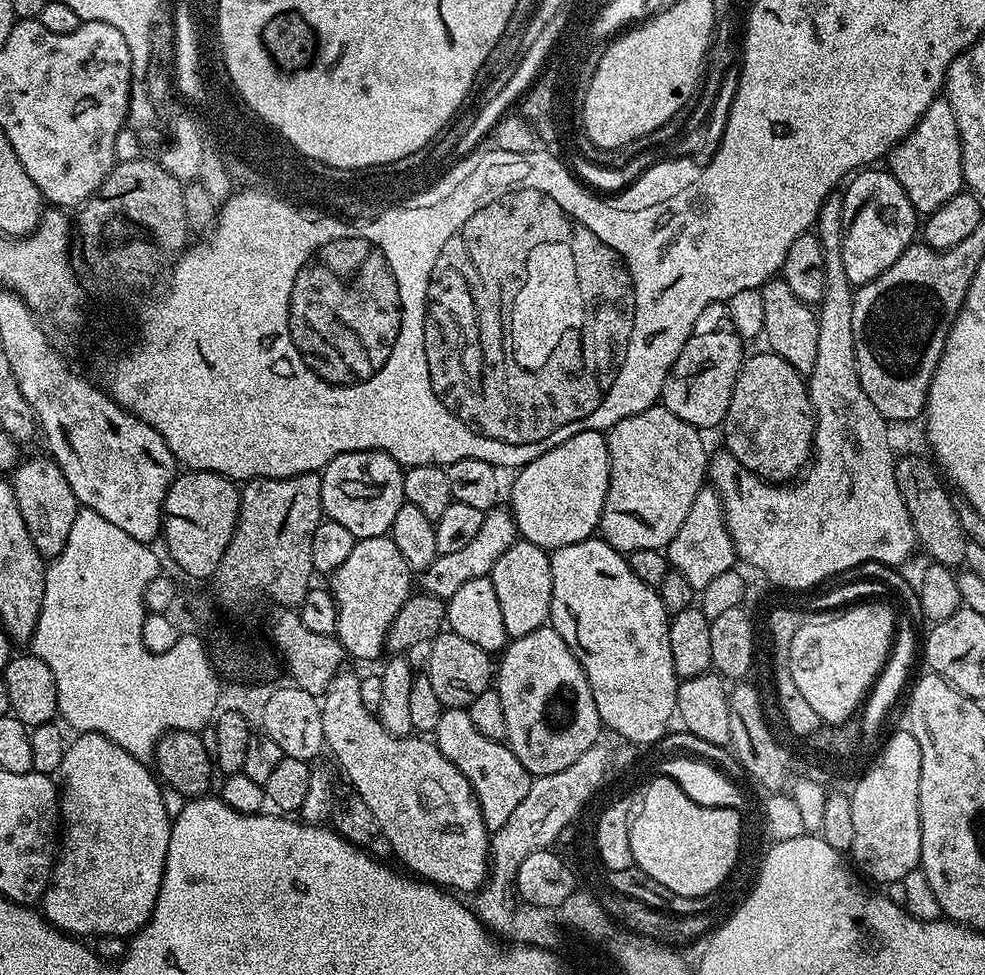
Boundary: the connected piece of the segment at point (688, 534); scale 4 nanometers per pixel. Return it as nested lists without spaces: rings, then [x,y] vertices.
[[[705,486],[698,490],[698,498],[694,498],[690,514],[686,514],[678,534],[674,534],[674,538],[668,543],[666,555],[671,571],[683,574],[690,581],[690,586],[697,590],[710,586],[710,582],[714,582],[718,574],[733,571],[737,567],[734,542],[728,533],[722,502],[715,488]]]

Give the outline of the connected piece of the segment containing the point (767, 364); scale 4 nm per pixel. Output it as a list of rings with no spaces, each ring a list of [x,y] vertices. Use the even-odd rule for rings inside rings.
[[[763,350],[757,356],[749,355],[736,374],[736,385],[730,398],[730,406],[726,410],[726,418],[722,425],[724,432],[723,447],[746,470],[753,472],[762,480],[769,482],[788,482],[799,477],[809,463],[812,454],[812,429],[814,417],[812,403],[808,397],[808,386],[805,377],[771,350]]]

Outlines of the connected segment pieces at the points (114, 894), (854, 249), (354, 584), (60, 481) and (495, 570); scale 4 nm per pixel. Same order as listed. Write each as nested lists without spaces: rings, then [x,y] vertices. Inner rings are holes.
[[[82,732],[75,737],[76,741],[69,743],[64,749],[64,757],[60,763],[58,773],[59,788],[58,799],[60,801],[60,818],[62,821],[62,843],[58,848],[56,863],[52,865],[52,879],[48,881],[48,889],[42,897],[42,915],[49,924],[53,924],[60,932],[73,938],[99,938],[102,936],[119,936],[131,938],[147,924],[154,906],[158,902],[158,890],[162,886],[162,874],[166,866],[166,850],[170,846],[170,834],[172,833],[173,817],[164,805],[162,784],[154,775],[153,769],[145,761],[132,756],[122,746],[110,742],[97,732]]]
[[[860,170],[847,181],[842,192],[844,201],[844,237],[842,238],[842,267],[854,286],[868,284],[878,274],[890,270],[898,258],[918,236],[918,213],[906,198],[906,190],[898,186],[891,172]],[[845,191],[845,192],[844,192]]]
[[[391,535],[357,540],[354,550],[350,550],[349,556],[346,557],[346,562],[342,562],[342,566],[338,566],[338,570],[331,572],[330,580],[332,580],[330,591],[338,610],[334,633],[336,639],[339,640],[345,653],[351,659],[352,656],[356,660],[378,659],[381,653],[385,653],[388,630],[398,614],[398,610],[402,610],[402,606],[414,592],[414,573],[406,562],[406,558],[402,558],[398,546],[394,546]]]
[[[44,456],[21,459],[10,473],[10,483],[14,498],[18,498],[18,510],[22,510],[22,519],[26,521],[26,530],[30,530],[30,542],[34,542],[41,556],[55,558],[62,554],[66,538],[70,538],[78,505],[70,482],[66,482],[66,474],[62,474],[55,460]]]
[[[520,538],[494,562],[490,573],[494,594],[498,594],[498,607],[502,609],[502,623],[510,638],[525,636],[545,627],[552,614],[552,562],[545,549]]]

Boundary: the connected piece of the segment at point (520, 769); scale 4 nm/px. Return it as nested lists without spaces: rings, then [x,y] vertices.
[[[445,708],[442,718],[438,718],[434,742],[438,750],[442,750],[442,754],[450,758],[450,762],[454,762],[454,766],[458,766],[458,770],[462,770],[462,774],[470,782],[488,829],[506,826],[506,818],[510,818],[518,802],[526,798],[526,790],[530,790],[534,779],[508,749],[507,743],[478,734],[474,722],[470,722],[466,708]]]

